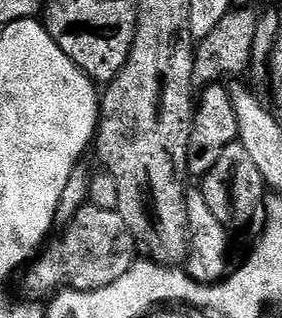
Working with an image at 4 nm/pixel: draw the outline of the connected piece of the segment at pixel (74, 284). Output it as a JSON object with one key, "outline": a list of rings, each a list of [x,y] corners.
{"outline":[[[87,205],[58,234],[45,244],[40,257],[35,258],[32,266],[25,272],[26,287],[34,294],[31,296],[42,297],[38,295],[58,288],[71,291],[104,289],[112,285],[112,281],[120,281],[120,277],[124,277],[124,273],[128,273],[128,269],[136,261],[134,238],[118,210],[109,211]]]}

